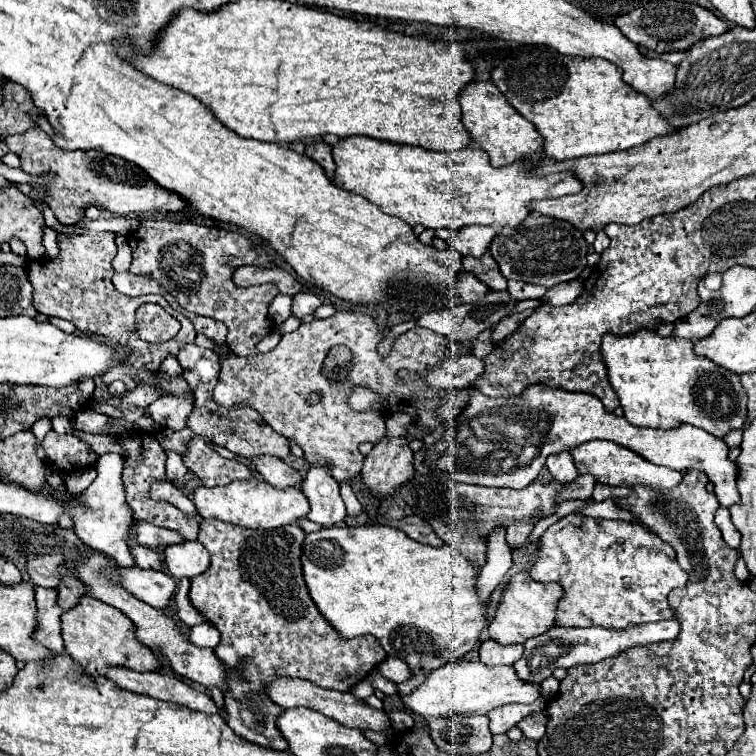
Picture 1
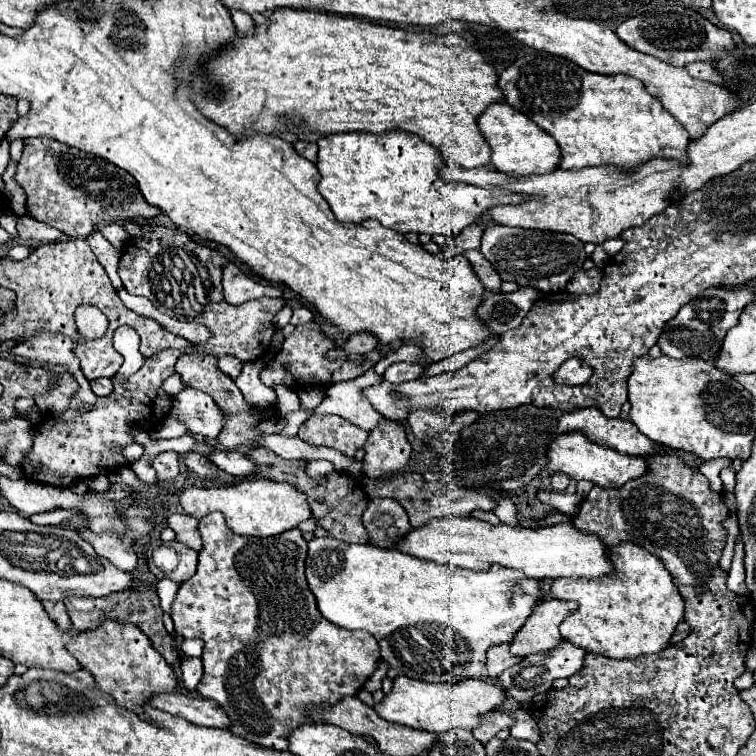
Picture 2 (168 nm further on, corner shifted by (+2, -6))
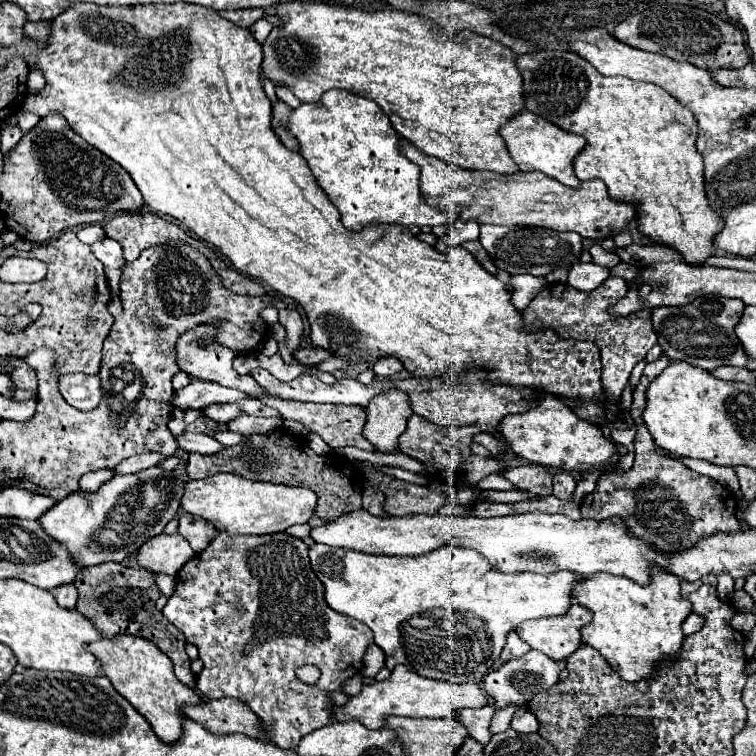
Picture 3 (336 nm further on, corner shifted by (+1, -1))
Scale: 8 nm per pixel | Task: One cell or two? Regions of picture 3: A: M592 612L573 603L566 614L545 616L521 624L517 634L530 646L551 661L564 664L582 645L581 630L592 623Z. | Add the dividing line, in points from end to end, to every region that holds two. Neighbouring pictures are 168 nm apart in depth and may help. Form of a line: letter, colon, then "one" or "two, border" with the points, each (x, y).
A: one

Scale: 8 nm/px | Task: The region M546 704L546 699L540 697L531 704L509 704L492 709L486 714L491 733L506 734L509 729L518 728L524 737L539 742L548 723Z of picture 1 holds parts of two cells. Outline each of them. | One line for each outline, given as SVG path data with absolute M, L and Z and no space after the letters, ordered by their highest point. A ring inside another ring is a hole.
M540 697L531 704L509 704L492 709L486 717L490 720L492 734L506 734L509 729L516 728L519 721L531 713L543 711L546 708L546 699Z
M544 709L543 711L531 713L530 715L527 715L527 717L524 717L522 721L519 721L516 728L523 733L524 737L539 742L545 735L547 723L547 712Z

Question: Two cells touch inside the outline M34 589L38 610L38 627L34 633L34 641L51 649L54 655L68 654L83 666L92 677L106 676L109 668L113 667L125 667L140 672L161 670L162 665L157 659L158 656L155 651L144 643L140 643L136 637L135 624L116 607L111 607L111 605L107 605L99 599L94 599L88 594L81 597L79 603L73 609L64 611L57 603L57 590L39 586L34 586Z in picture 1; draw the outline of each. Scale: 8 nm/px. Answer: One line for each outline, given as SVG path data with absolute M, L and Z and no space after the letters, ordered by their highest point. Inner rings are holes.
M34 586L38 627L34 641L48 647L54 655L64 654L62 619L64 609L57 603L57 590Z
M88 594L81 597L73 609L64 611L61 619L64 652L83 666L92 677L106 676L109 668L113 667L140 672L161 670L162 665L155 651L140 643L136 637L135 624L116 607Z

